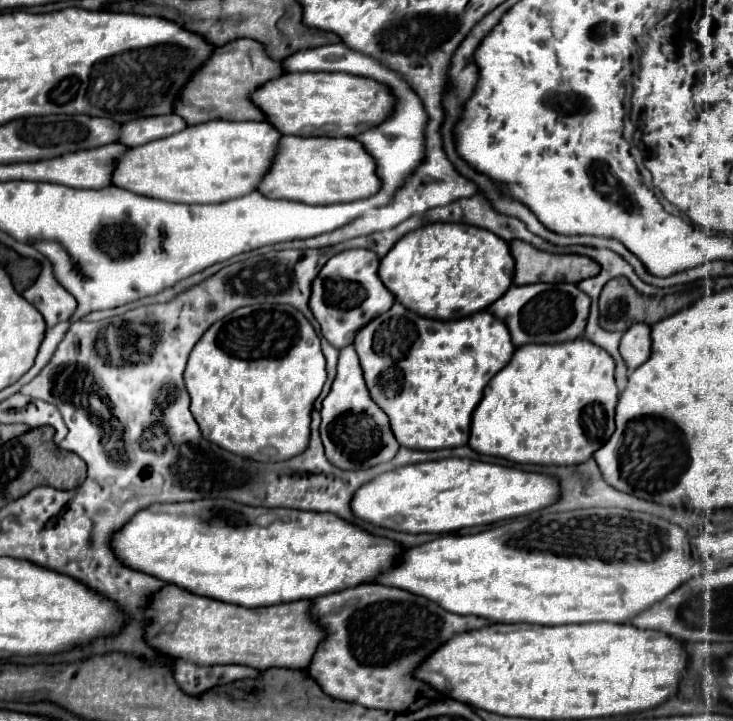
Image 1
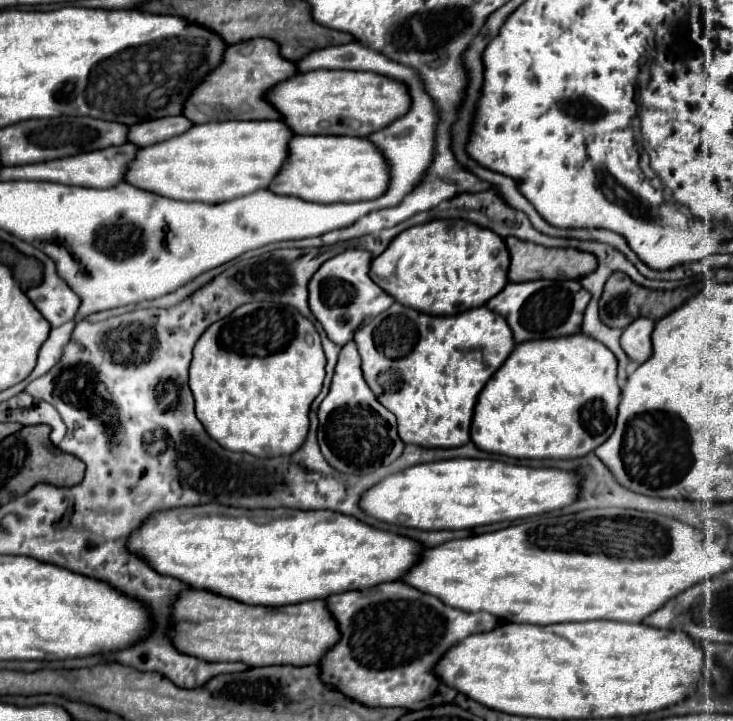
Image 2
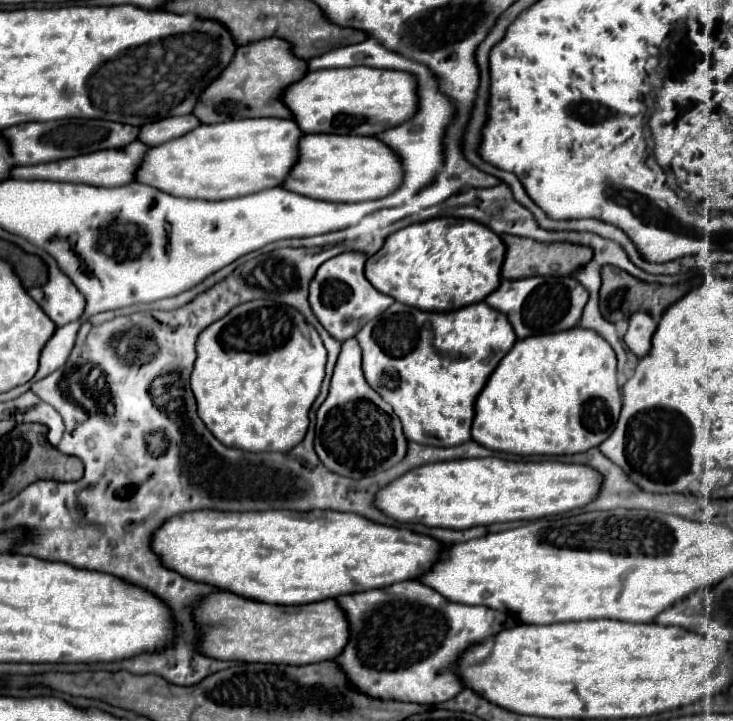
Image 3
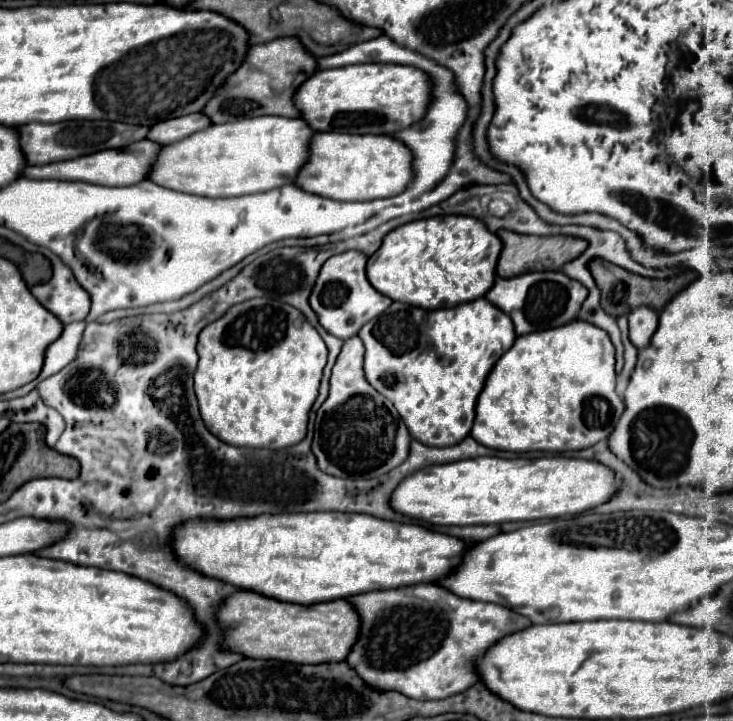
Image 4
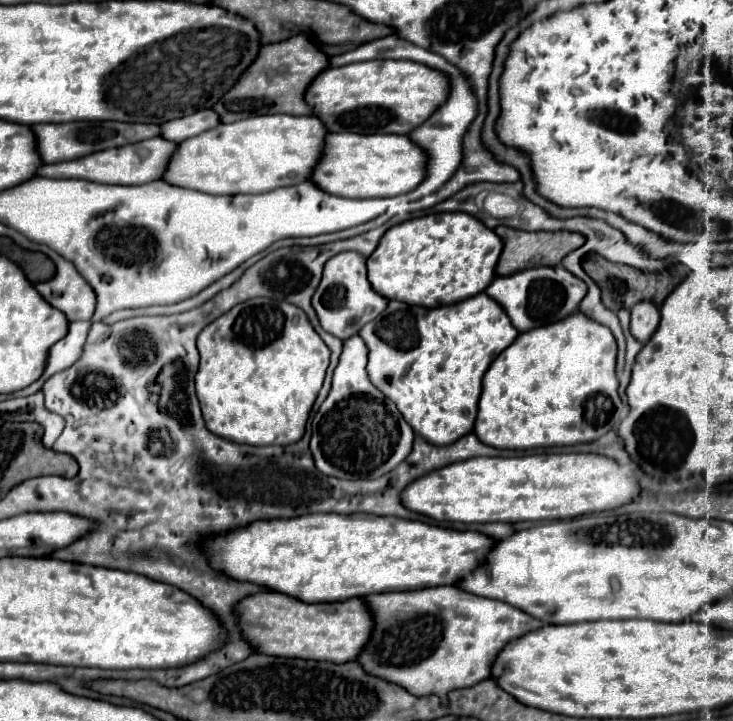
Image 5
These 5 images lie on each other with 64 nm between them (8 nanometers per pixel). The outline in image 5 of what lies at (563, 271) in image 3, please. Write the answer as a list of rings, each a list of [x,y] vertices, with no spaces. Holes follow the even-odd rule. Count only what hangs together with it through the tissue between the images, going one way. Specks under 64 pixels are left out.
[[[498,226],[494,232],[504,242],[504,250],[502,250],[502,256],[500,256],[498,266],[496,266],[498,276],[510,276],[518,270],[526,270],[526,268],[534,268],[534,266],[556,266],[556,264],[562,262],[562,258],[570,250],[576,250],[578,246],[584,244],[582,234],[566,232],[566,230],[558,230],[558,232],[524,232],[524,230],[514,230],[514,228],[508,228],[508,226]]]

